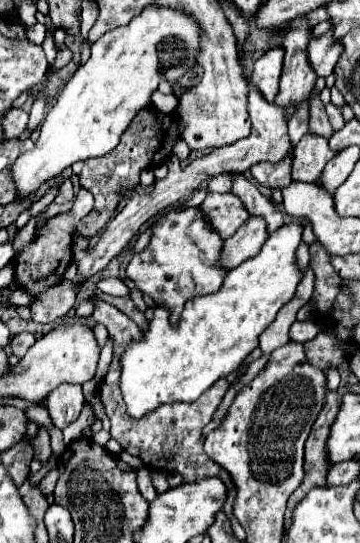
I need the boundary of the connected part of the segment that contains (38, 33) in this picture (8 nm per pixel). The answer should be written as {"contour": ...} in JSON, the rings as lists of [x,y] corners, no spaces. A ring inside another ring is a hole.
{"contour":[[[38,22],[34,26],[24,26],[24,30],[26,30],[28,40],[32,40],[34,44],[42,44],[44,38],[46,38],[46,34],[48,34],[46,26],[44,24],[38,24]]]}

